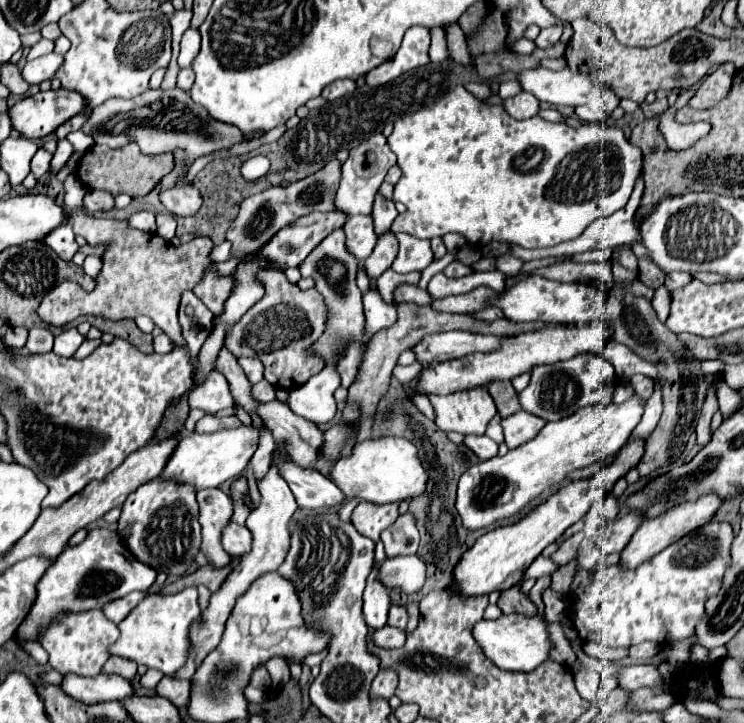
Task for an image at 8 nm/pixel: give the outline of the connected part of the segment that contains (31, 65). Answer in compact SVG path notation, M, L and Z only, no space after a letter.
M48 53L48 55L42 55L34 61L28 61L26 67L22 69L22 77L34 85L34 83L42 83L46 79L52 79L56 75L56 71L60 69L62 65L62 59L64 55L58 55L58 53Z

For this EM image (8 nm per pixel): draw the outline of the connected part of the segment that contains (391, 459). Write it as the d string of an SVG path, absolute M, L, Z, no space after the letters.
M380 437L354 443L350 455L332 463L332 473L328 473L328 477L348 499L358 497L370 503L408 501L424 491L428 479L426 471L420 467L416 447L402 437Z

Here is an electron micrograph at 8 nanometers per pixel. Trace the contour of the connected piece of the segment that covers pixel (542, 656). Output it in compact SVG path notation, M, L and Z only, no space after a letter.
M520 613L502 615L494 621L478 621L474 625L474 637L486 657L490 657L500 669L506 671L534 671L542 663L550 661L550 651L554 647L548 635L548 621L540 615L524 617Z

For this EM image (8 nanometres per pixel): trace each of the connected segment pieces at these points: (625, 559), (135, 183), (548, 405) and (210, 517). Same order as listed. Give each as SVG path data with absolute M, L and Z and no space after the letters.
M706 495L706 497L700 497L698 501L694 503L682 503L682 505L676 505L676 509L672 507L670 511L666 511L664 515L660 517L654 517L654 519L646 519L638 529L636 533L632 535L632 541L628 541L628 545L624 547L624 551L620 553L620 567L624 569L634 569L638 565L642 565L644 561L652 559L652 555L664 551L668 545L676 543L680 537L684 537L686 533L702 527L704 523L708 523L712 519L712 515L716 513L716 509L720 507L720 499L714 495Z
M128 143L126 147L120 147L120 149L108 149L106 145L92 145L78 161L76 177L88 189L104 189L104 191L112 193L114 197L120 193L128 193L130 197L140 197L140 195L150 193L154 189L154 185L170 171L172 171L170 153L148 157L148 155L140 153L138 145L134 145L134 143Z
M578 353L576 357L566 361L534 367L528 387L520 391L522 409L546 421L560 421L562 417L568 417L582 407L594 403L612 403L612 395L616 389L616 373L612 367L602 367L602 365L610 363L598 355Z
M202 489L196 493L200 507L202 525L202 551L206 553L210 565L224 567L230 563L230 555L220 547L220 531L232 517L232 501L222 489Z

